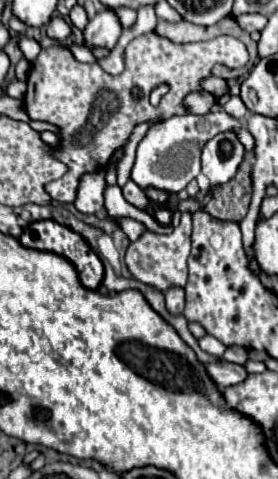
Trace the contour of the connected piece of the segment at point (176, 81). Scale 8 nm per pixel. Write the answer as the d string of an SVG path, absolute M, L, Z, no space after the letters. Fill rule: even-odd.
M145 33L135 37L127 49L125 49L125 71L121 75L107 75L101 65L89 65L89 63L79 63L73 53L65 47L65 45L53 45L47 49L41 49L41 53L31 61L31 71L27 77L27 93L25 93L25 111L31 119L37 121L47 121L51 125L55 125L59 129L59 137L61 137L61 149L53 151L53 155L63 161L69 169L63 175L63 179L59 181L51 181L45 185L47 193L61 203L73 203L75 195L77 195L77 187L79 187L79 179L85 173L91 171L99 171L105 169L113 151L123 147L133 131L133 127L141 121L161 121L173 115L183 115L187 113L181 105L183 97L191 91L199 91L199 81L203 77L211 75L211 69L221 63L225 67L240 68L247 64L249 53L247 48L239 39L229 37L229 35L221 35L215 37L211 41L201 41L201 43L173 43L165 37L159 37L157 33ZM159 85L167 85L169 91L161 97L159 107L153 107L149 103L149 95L155 87Z

